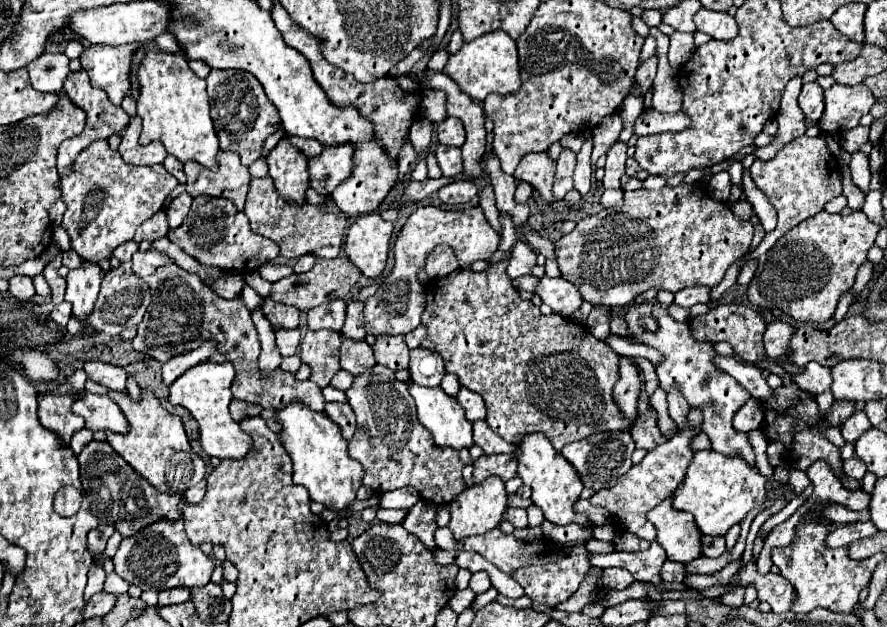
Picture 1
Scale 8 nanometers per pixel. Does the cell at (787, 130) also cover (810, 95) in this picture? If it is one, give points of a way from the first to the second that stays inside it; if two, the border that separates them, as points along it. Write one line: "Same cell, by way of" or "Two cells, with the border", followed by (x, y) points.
Two cells, with the border (803, 84), (797, 102), (798, 107), (800, 107), (802, 113), (804, 114), (804, 117), (807, 120)

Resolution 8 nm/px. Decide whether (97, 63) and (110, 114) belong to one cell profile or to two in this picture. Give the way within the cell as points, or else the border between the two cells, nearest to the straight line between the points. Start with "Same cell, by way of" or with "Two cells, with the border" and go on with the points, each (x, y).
Two cells, with the border (81, 69), (86, 71), (90, 78), (90, 83), (95, 88), (105, 91), (108, 99), (114, 105), (120, 106)

